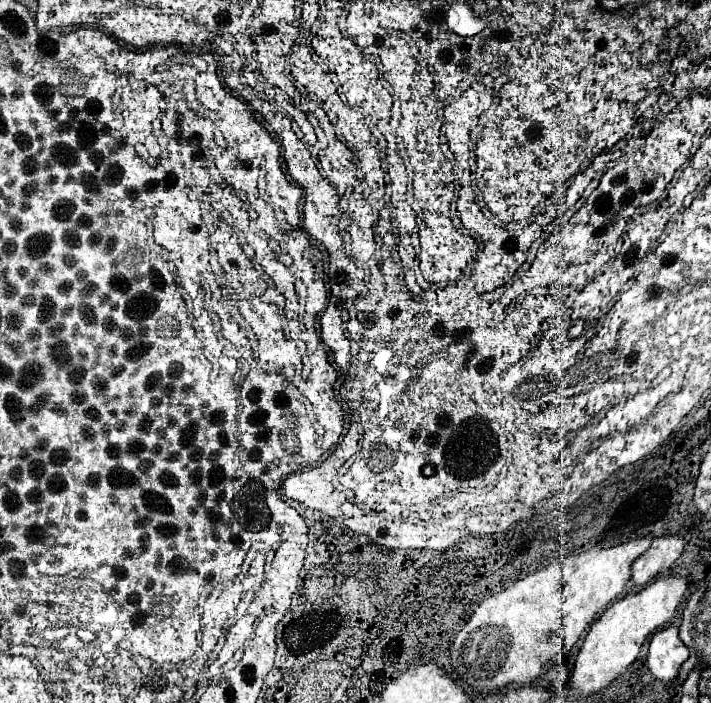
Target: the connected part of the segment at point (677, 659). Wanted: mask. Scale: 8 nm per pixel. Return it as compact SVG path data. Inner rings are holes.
M672 624L656 632L648 644L648 668L662 682L676 678L682 662L688 658L688 648L678 638L678 626Z

